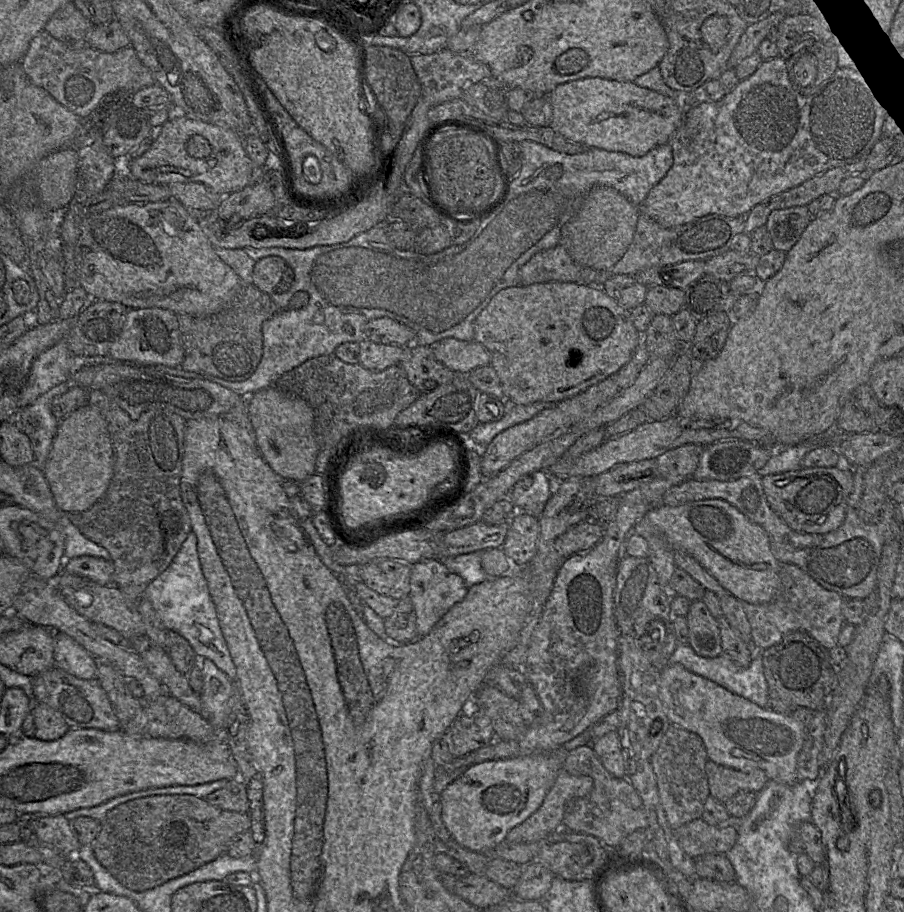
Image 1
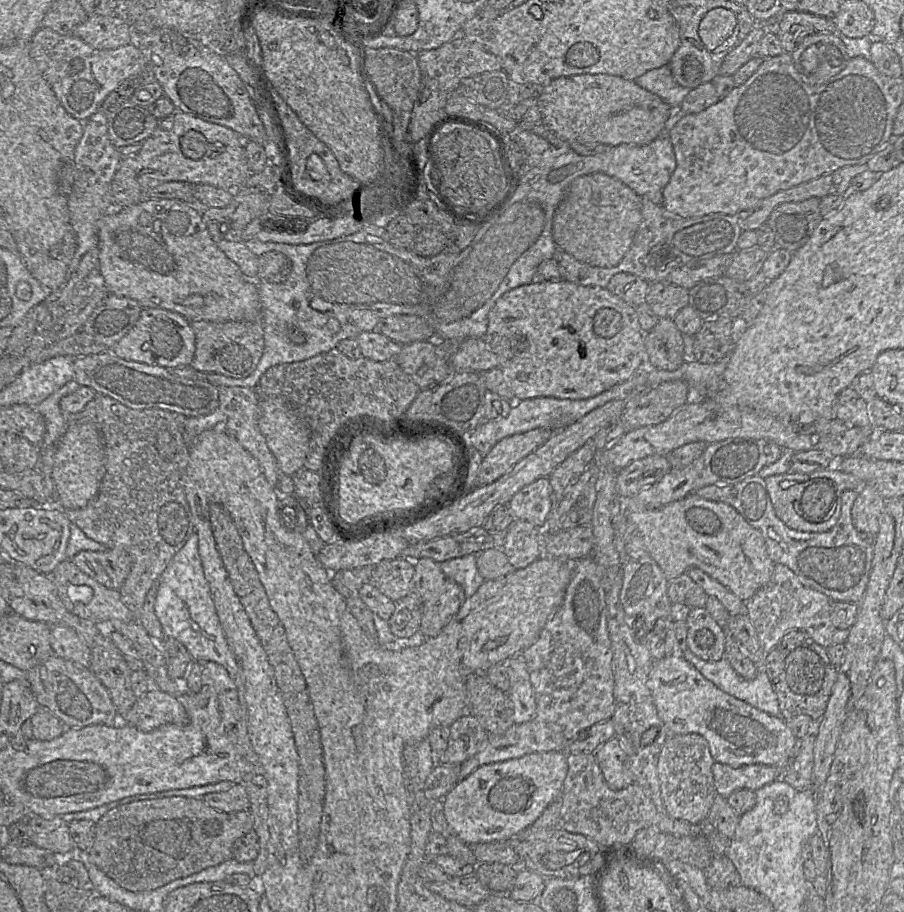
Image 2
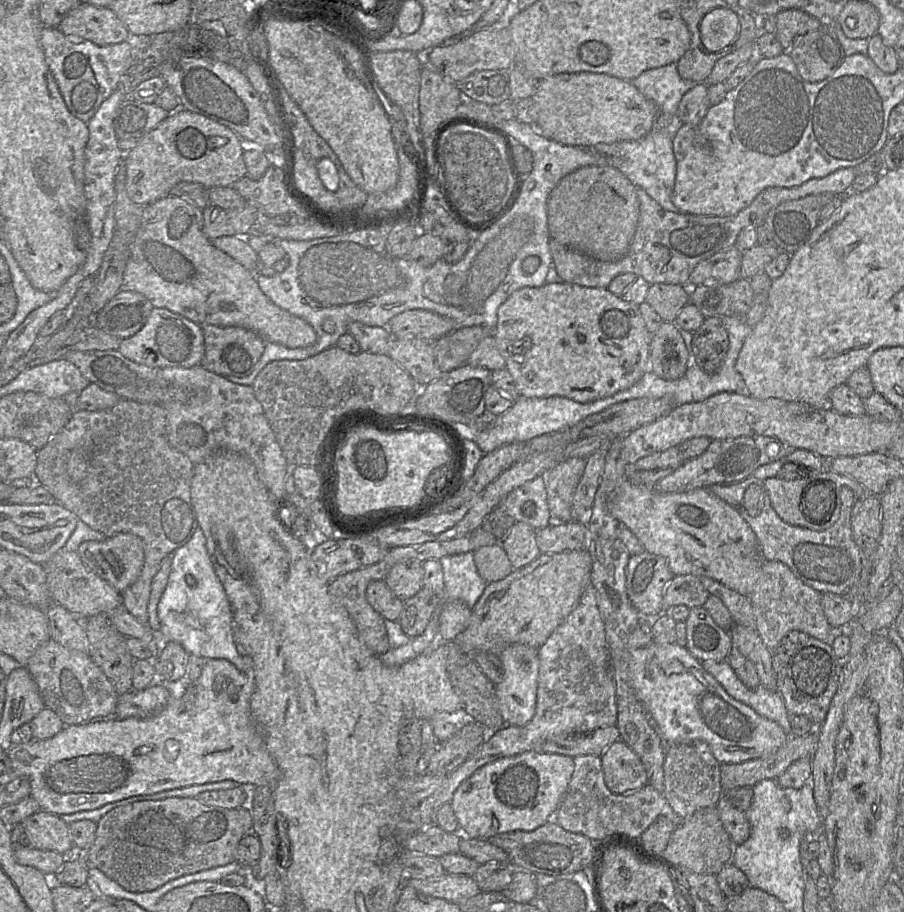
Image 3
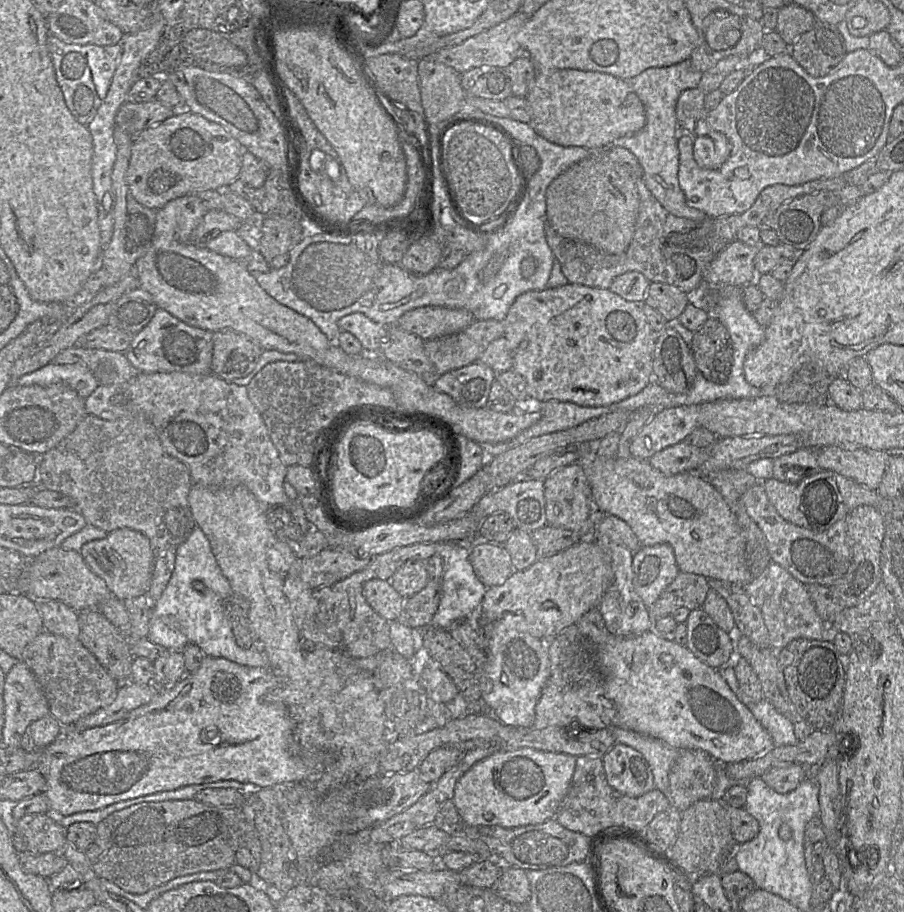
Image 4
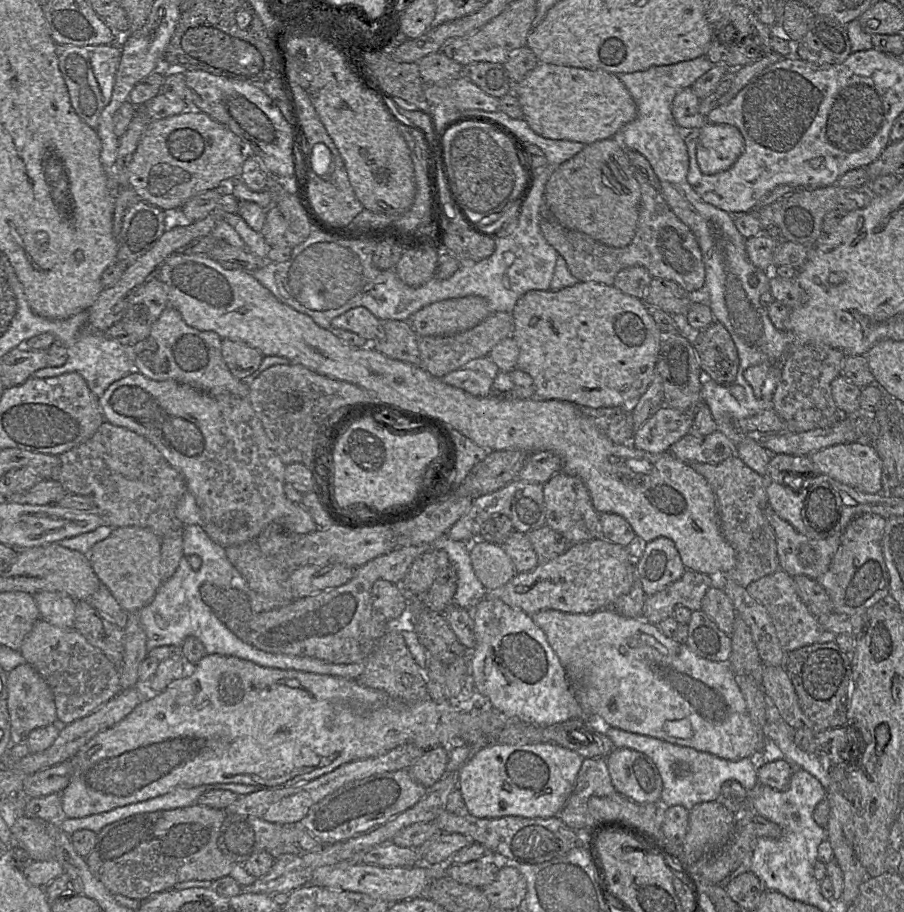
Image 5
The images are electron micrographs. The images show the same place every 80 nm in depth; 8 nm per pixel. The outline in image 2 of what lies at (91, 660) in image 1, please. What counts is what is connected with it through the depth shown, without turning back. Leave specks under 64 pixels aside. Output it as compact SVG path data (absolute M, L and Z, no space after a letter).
M61 625L51 626L50 642L54 655L90 667L90 649L74 629Z

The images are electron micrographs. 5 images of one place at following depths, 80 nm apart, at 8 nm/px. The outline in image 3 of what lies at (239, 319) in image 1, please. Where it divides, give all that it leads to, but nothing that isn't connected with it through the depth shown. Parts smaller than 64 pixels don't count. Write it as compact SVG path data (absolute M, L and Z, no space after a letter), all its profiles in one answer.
M201 326L205 352L200 366L222 377L246 377L254 369L265 348L265 341L255 332L238 326Z

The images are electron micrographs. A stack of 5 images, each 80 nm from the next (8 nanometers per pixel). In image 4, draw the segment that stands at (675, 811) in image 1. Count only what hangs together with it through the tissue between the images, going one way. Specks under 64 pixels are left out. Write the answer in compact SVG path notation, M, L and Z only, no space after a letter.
M679 749L680 753L669 770L668 800L670 805L685 811L693 803L711 798L716 783L716 760L701 749Z

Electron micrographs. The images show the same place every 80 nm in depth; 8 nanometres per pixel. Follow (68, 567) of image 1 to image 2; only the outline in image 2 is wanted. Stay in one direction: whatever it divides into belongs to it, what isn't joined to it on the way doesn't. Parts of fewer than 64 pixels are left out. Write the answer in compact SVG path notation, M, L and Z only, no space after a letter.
M124 549L83 550L70 560L97 582L116 590L120 589L131 570L131 556Z

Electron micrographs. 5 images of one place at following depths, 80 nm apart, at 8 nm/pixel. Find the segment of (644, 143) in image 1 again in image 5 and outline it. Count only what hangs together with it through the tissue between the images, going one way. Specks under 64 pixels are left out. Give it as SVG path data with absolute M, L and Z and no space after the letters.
M539 62L526 77L513 86L523 118L538 135L580 142L585 145L618 137L622 128L637 116L637 107L623 82L602 69L590 70Z

